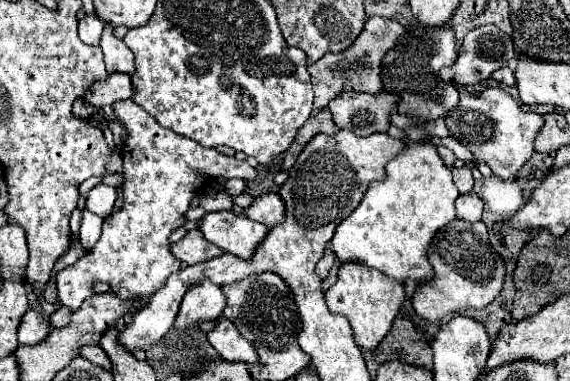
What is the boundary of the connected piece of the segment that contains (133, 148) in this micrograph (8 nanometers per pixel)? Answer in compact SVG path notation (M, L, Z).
M133 100L113 104L119 120L125 124L129 136L121 148L125 162L123 206L103 222L103 234L95 248L86 252L77 264L57 274L59 304L77 310L85 298L93 294L91 284L103 280L121 300L139 302L137 308L149 304L151 296L165 286L167 278L179 270L177 258L169 250L169 234L183 226L185 212L193 196L205 182L217 176L255 180L257 172L247 160L225 156L215 148L205 148L169 128L157 124Z

